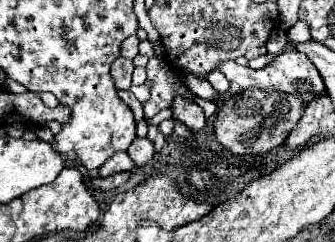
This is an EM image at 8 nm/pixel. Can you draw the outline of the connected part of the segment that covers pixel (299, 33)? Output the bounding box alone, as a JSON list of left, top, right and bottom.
[287,20,311,44]

